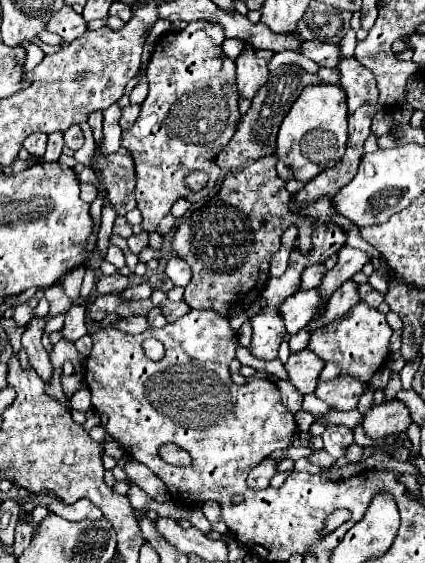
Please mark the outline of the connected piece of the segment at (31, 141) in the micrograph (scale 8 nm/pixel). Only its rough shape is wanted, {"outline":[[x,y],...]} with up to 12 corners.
{"outline":[[34,132],[26,138],[26,150],[44,156],[46,134]]}

